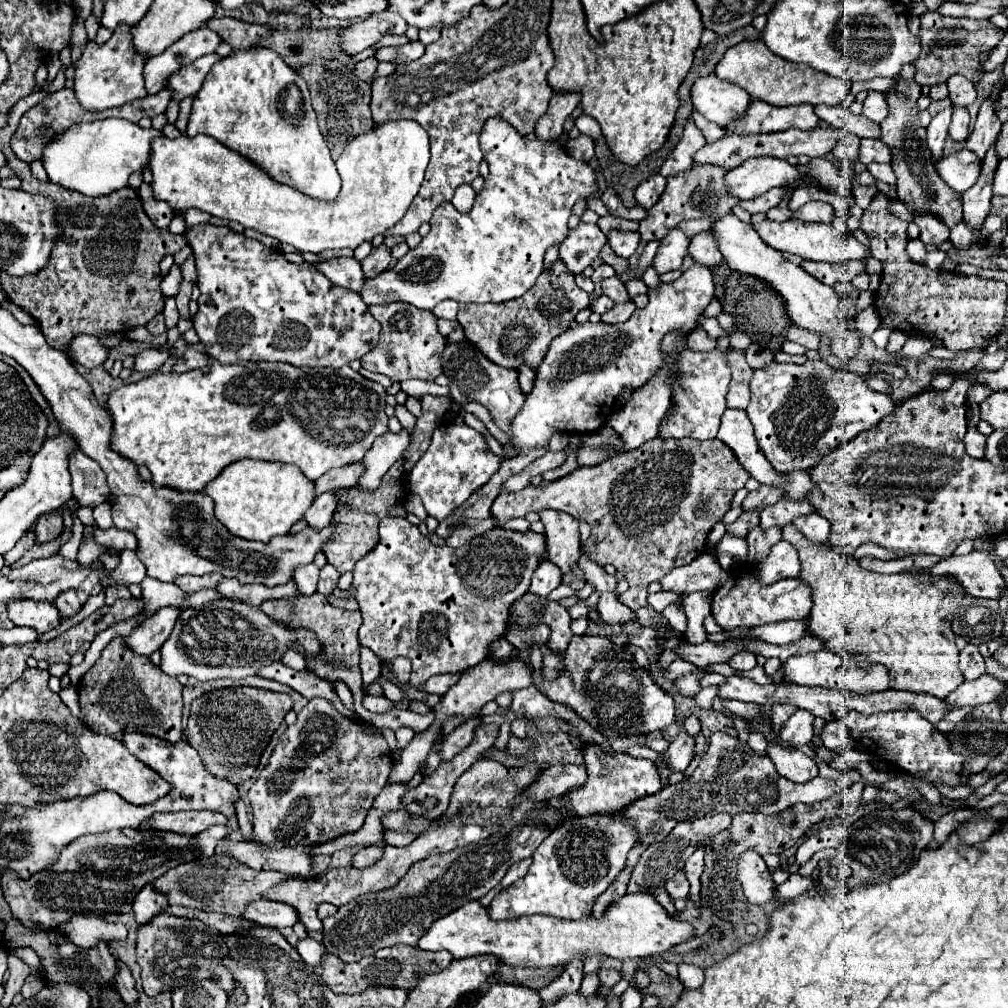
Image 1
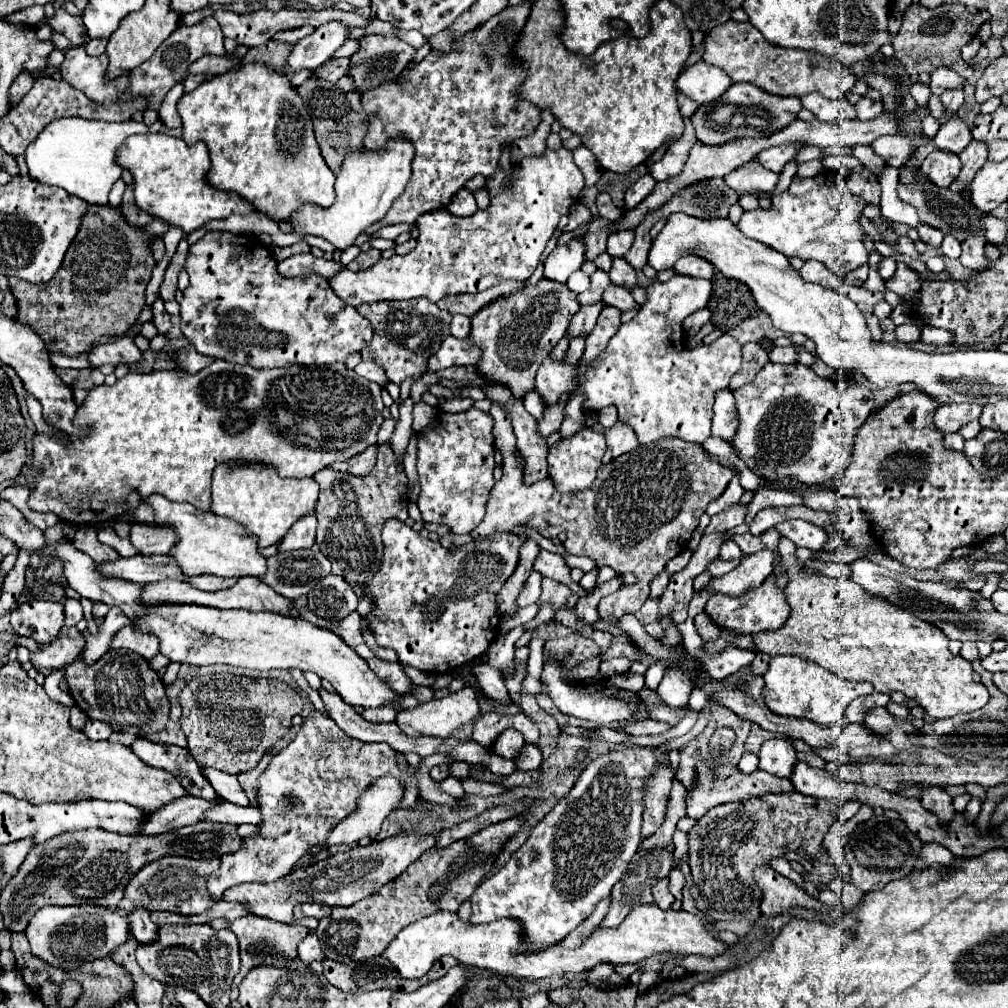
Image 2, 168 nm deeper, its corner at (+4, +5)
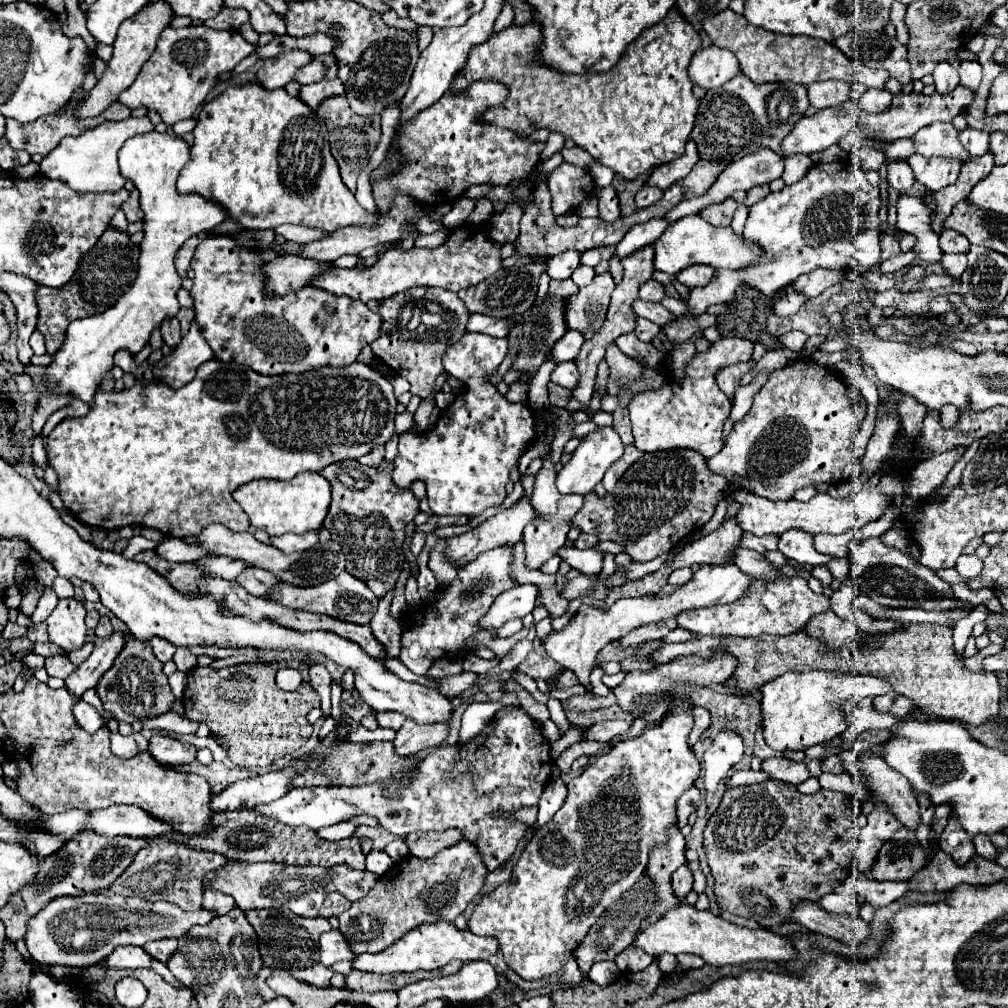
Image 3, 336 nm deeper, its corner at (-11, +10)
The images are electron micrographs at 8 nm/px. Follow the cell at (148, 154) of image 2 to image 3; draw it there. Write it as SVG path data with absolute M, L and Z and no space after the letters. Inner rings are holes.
M156 130L134 136L120 148L120 172L140 190L140 208L144 210L144 240L140 244L138 276L132 288L118 300L118 304L102 314L70 322L66 340L54 354L54 360L44 374L50 392L72 392L74 396L92 404L92 396L102 382L102 374L114 366L114 352L120 348L126 348L132 354L140 352L152 330L160 326L166 316L178 314L180 306L176 292L180 288L180 276L174 268L174 256L178 248L190 236L202 230L212 230L228 218L228 212L224 212L220 204L212 204L212 200L204 200L202 196L196 196L196 192L192 196L180 196L176 190L176 178L190 160L190 148L192 146L180 136L168 132L160 134Z

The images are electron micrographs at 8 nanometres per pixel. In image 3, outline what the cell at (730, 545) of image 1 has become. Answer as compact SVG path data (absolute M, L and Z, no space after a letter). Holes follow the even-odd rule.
M738 548L738 550L736 550L734 564L736 564L742 572L746 572L746 574L750 574L750 576L756 576L756 578L762 578L762 580L766 580L766 582L778 578L776 568L770 566L770 564L764 560L762 554L752 552L752 550L748 550L748 548Z

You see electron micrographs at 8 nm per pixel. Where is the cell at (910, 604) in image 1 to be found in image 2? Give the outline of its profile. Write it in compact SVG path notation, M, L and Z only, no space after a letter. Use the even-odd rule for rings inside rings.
M785 537L779 543L779 555L781 565L775 567L775 575L781 573L789 577L785 593L787 603L791 605L791 617L777 631L753 635L757 653L767 653L771 657L795 655L813 661L843 679L869 681L875 691L901 691L909 699L915 699L933 719L971 713L985 707L989 701L987 687L973 681L969 661L951 655L947 647L949 639L941 629L927 621L917 621L913 613L897 609L885 599L869 597L869 593L857 589L853 581L805 573L795 557L795 545L785 541Z

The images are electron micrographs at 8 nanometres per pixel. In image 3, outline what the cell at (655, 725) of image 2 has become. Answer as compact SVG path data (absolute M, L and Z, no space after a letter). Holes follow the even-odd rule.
M606 720L606 722L598 722L594 726L588 728L586 732L586 740L598 740L598 742L610 742L622 734L626 734L630 730L630 722L626 720Z

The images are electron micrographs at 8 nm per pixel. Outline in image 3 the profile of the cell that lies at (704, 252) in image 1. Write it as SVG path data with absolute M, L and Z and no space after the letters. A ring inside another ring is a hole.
M692 264L692 268L686 268L684 272L676 274L676 278L688 288L704 286L712 280L712 276L714 276L714 268L710 268L706 264Z

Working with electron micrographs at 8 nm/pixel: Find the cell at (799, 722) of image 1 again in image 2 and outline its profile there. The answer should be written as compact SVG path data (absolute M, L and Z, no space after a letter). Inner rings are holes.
M781 737L781 739L769 739L761 745L759 751L759 769L773 773L777 777L791 779L793 767L797 763L795 759L795 749L791 745L791 739Z

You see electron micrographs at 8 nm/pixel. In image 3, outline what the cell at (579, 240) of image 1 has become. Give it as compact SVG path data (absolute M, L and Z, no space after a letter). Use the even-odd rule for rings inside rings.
M566 250L566 252L562 252L562 254L558 254L558 256L552 256L550 260L548 260L548 274L552 276L552 278L558 278L558 280L566 280L566 278L570 278L572 276L572 272L580 266L580 252L576 252L576 250Z

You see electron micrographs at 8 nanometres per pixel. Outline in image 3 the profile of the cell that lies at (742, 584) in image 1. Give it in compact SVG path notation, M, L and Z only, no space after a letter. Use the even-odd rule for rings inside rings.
M780 576L780 580L774 580L772 584L764 584L764 580L754 582L750 590L732 604L718 604L712 608L680 612L678 626L696 634L710 634L710 636L744 636L744 638L760 634L786 636L806 626L812 616L822 614L828 608L830 600L824 594L812 592L806 579Z

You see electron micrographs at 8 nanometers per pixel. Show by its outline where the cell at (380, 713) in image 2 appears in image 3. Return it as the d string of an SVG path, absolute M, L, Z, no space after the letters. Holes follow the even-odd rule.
M380 712L380 714L376 714L376 720L378 720L378 726L398 730L398 728L404 724L406 718L400 716L398 712Z

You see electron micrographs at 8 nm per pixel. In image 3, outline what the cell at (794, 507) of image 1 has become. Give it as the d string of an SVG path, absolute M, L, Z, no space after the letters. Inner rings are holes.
M878 488L872 490L858 490L850 494L848 498L836 500L830 494L816 494L808 502L798 502L798 500L764 500L762 496L736 490L734 492L736 502L742 504L742 510L736 514L740 526L744 532L752 532L754 536L764 536L764 534L776 534L782 536L790 528L802 528L810 534L820 534L820 532L830 532L830 534L842 534L852 528L862 528L868 522L880 518L888 506L888 496L880 492Z

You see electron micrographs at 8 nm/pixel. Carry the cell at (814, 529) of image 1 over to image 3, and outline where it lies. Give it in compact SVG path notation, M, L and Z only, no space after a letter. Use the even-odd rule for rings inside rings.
M800 528L784 532L784 536L780 538L780 552L802 566L818 566L830 560L824 554L816 552L814 536L808 536L808 532L800 532Z

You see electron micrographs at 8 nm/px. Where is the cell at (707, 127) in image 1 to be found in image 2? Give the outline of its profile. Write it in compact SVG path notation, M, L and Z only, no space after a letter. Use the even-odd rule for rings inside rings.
M679 93L677 99L679 99L679 111L681 111L681 115L683 117L691 117L693 115L693 109L697 107L697 103L693 99L689 99L687 95L683 95L683 93Z

